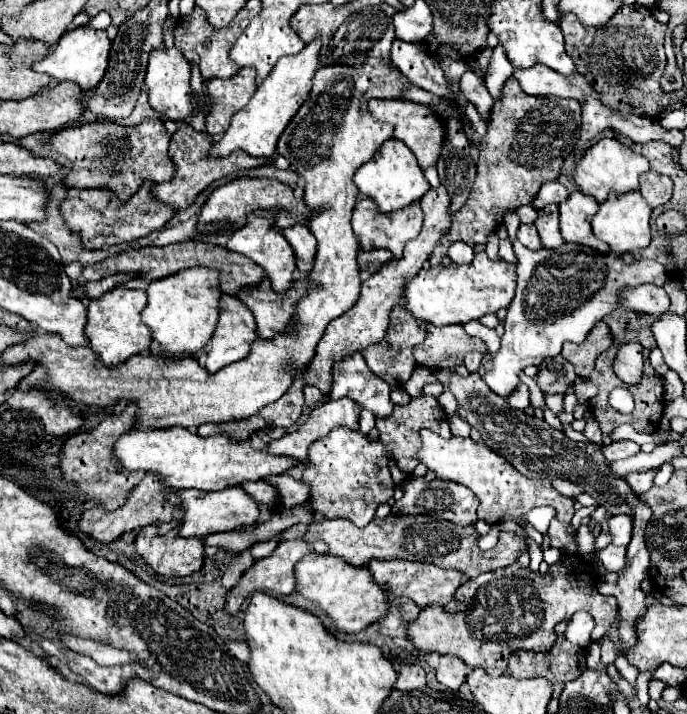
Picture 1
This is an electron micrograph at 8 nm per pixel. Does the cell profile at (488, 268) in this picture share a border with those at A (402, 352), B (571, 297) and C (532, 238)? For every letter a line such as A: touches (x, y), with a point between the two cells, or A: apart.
A: touches (413, 317)
B: touches (516, 286)
C: apart

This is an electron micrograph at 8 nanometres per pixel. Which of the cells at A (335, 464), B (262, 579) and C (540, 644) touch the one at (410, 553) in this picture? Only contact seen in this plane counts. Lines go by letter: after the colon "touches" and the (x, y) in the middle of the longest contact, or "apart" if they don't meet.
A: touches (349, 521)
B: touches (317, 540)
C: touches (491, 571)

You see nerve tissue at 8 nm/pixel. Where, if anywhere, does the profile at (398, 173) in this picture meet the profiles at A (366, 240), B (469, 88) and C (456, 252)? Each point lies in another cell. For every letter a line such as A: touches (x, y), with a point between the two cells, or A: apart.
A: touches (387, 212)
B: apart
C: apart

